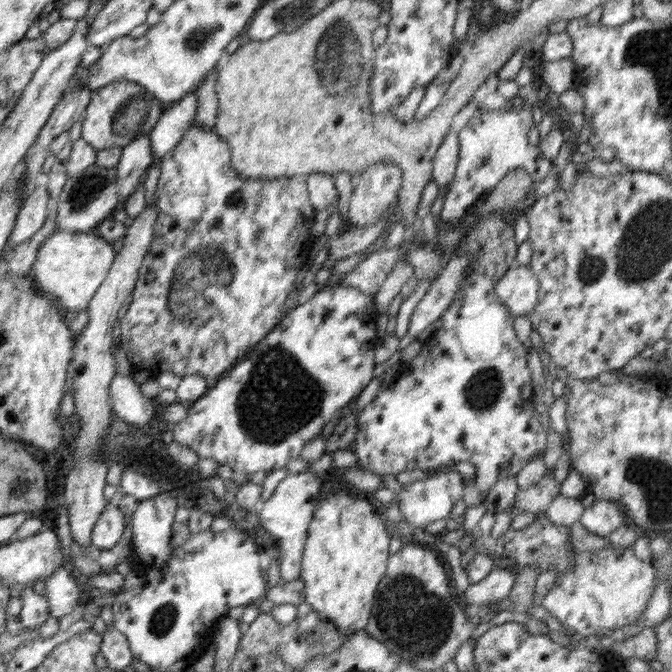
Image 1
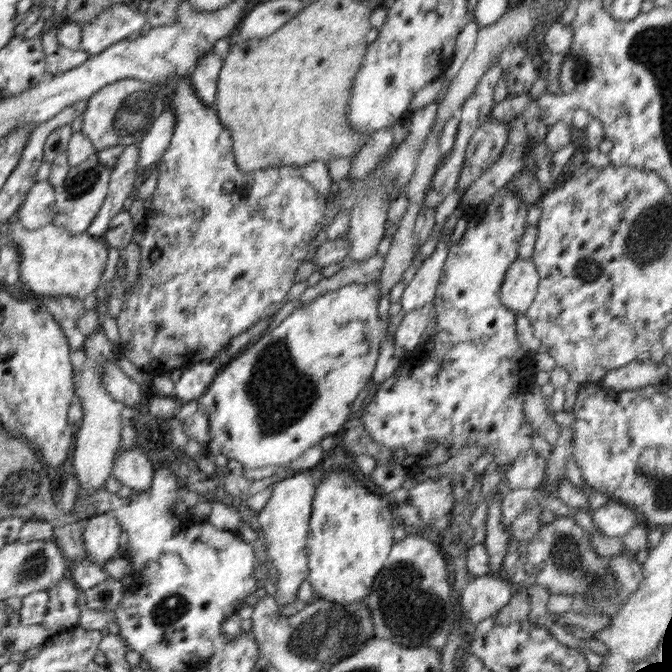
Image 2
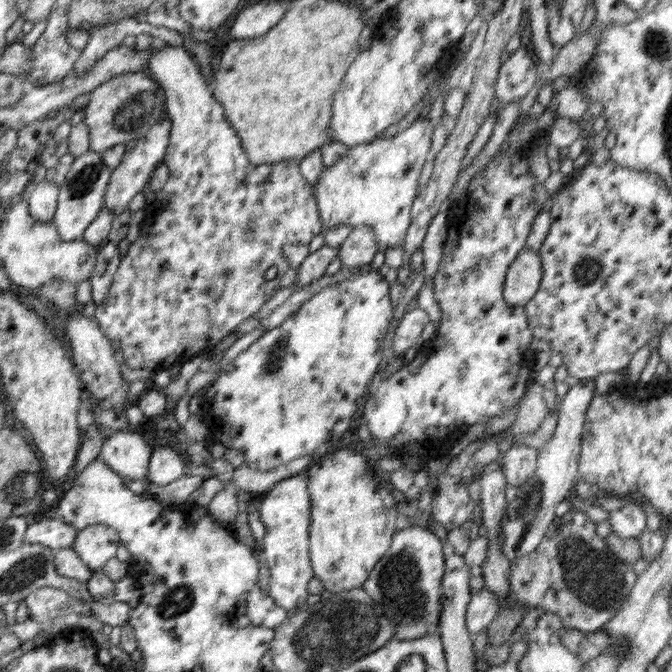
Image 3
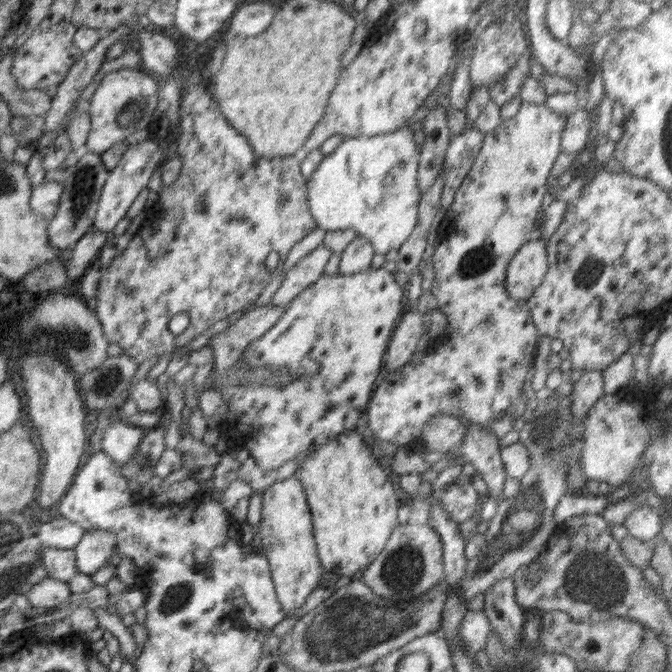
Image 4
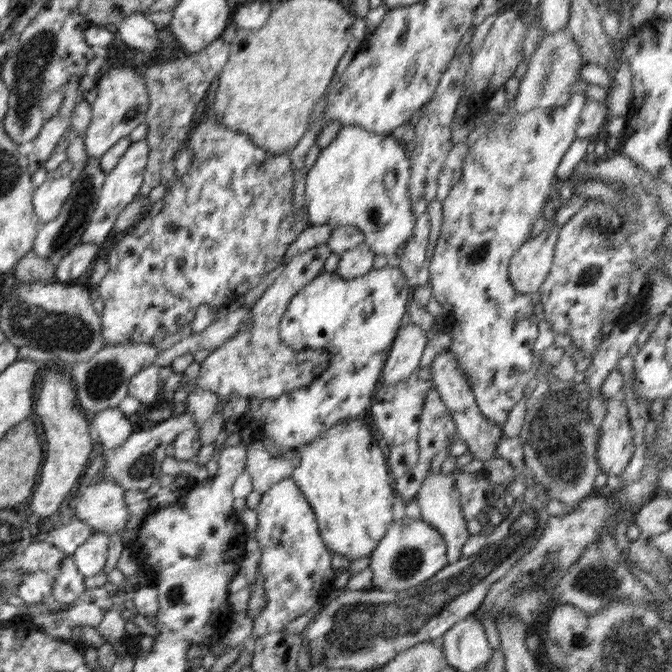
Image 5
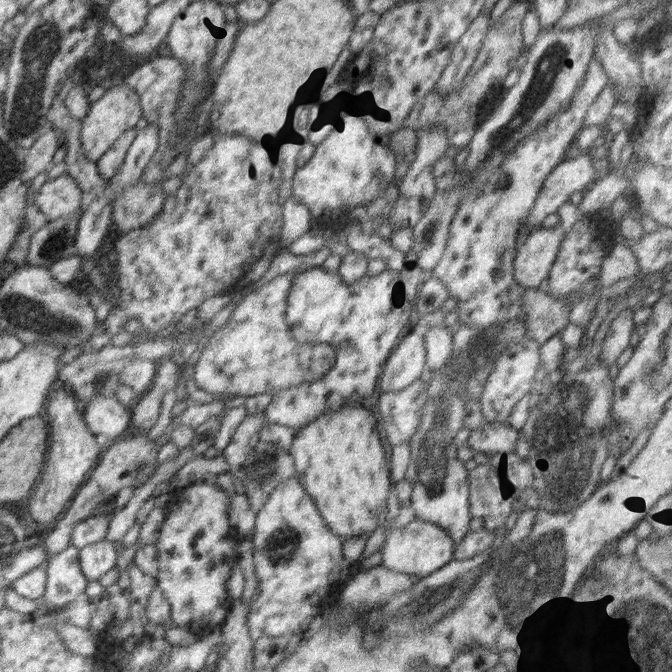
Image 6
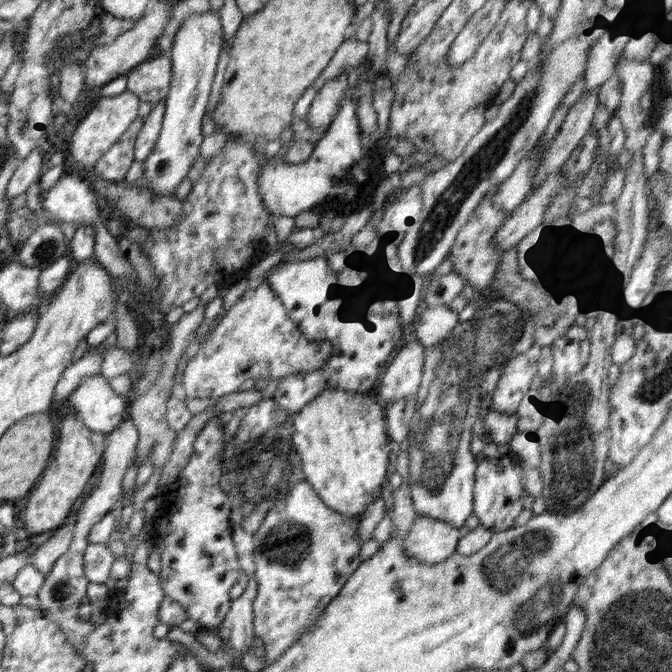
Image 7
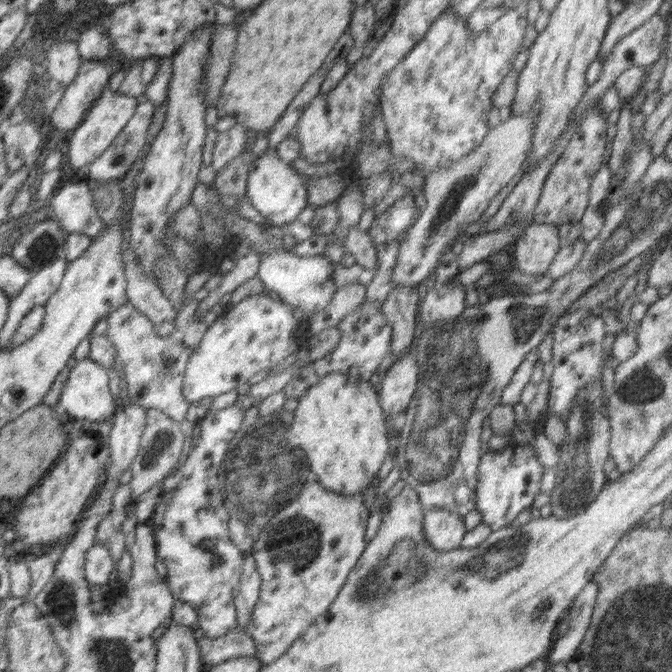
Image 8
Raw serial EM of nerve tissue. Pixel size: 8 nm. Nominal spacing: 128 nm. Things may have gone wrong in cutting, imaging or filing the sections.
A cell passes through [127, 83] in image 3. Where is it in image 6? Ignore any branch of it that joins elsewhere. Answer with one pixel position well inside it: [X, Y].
[117, 111]

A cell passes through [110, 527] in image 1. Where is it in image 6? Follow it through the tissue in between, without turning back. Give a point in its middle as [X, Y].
[97, 559]

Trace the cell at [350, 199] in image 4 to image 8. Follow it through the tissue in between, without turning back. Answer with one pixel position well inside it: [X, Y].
[276, 189]

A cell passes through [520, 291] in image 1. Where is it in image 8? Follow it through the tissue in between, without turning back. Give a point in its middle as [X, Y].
[534, 252]

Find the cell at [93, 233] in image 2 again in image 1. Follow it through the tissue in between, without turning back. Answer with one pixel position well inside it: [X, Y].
[138, 158]

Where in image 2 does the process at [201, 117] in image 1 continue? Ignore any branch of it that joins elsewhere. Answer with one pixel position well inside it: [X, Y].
[205, 75]

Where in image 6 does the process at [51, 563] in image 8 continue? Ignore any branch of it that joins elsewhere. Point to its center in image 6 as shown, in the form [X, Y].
[128, 463]

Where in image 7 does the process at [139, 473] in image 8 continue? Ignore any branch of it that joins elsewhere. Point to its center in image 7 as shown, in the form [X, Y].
[149, 413]

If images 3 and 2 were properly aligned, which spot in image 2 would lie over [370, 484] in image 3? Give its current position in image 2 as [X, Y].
[370, 484]

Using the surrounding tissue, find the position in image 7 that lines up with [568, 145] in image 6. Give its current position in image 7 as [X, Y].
[568, 145]

